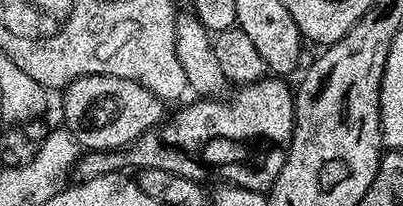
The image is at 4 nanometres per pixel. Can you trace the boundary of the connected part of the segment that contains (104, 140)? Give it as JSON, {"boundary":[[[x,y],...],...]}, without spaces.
{"boundary":[[[86,75],[77,81],[73,81],[62,92],[63,95],[63,119],[66,130],[79,142],[80,148],[87,151],[117,151],[130,147],[133,141],[137,141],[152,127],[158,127],[164,122],[164,100],[158,99],[149,89],[137,85],[137,81],[129,81],[125,77],[109,77],[108,75]]]}

